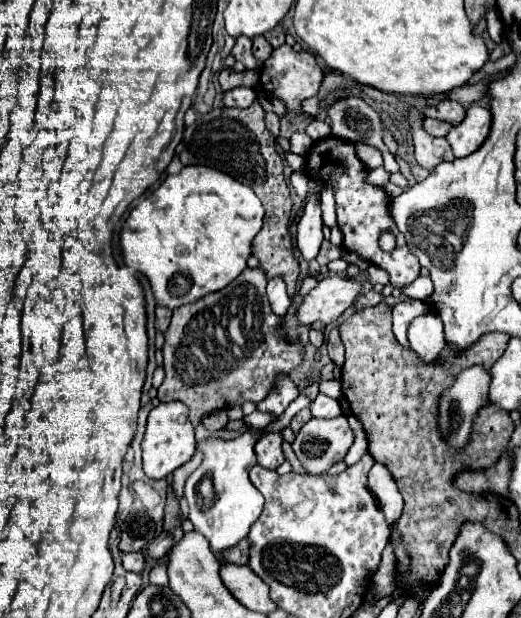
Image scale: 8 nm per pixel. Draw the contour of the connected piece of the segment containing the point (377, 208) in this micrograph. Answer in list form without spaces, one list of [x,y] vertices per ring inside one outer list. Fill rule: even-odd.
[[[336,136],[322,138],[314,142],[314,146],[306,154],[306,174],[318,182],[318,170],[322,170],[322,182],[332,186],[334,190],[334,200],[336,200],[336,216],[338,216],[338,226],[344,234],[344,250],[358,254],[362,260],[384,268],[390,274],[390,282],[396,288],[402,288],[410,284],[414,278],[420,274],[420,264],[416,256],[406,248],[404,236],[394,224],[394,218],[390,214],[390,200],[386,192],[380,186],[372,186],[366,176],[368,176],[368,166],[356,156],[356,146],[354,142],[340,140]],[[324,168],[324,170],[322,170]],[[382,230],[392,230],[396,234],[396,250],[386,254],[378,246],[378,234]]]

